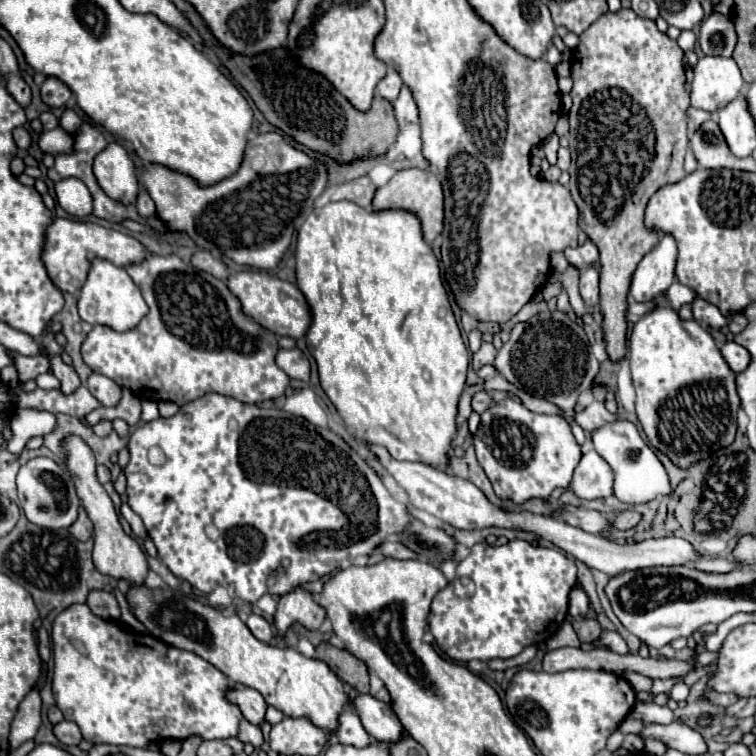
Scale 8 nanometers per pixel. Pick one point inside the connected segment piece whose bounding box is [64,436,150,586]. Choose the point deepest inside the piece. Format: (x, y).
(116, 554)

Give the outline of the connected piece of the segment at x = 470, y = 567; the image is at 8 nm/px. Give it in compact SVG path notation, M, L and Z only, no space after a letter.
M508 540L502 546L476 544L470 556L458 564L456 576L470 578L476 584L476 592L470 598L458 598L454 590L450 590L450 584L440 590L430 608L430 632L434 634L440 650L452 660L488 662L492 658L512 658L526 646L542 644L558 632L568 614L568 594L576 584L576 564L560 550L532 546L526 540Z

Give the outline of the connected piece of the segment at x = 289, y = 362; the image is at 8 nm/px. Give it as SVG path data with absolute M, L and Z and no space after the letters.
M280 348L276 354L276 364L290 376L302 382L310 380L310 372L308 372L308 358L302 354L302 350L292 348L292 350L284 350Z

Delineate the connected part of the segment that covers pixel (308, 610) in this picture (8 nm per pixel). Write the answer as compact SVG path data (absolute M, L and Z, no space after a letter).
M296 588L294 592L284 594L278 602L278 610L274 614L276 636L284 638L294 624L306 626L306 630L318 630L324 616L324 610L314 602L314 598L304 588Z

